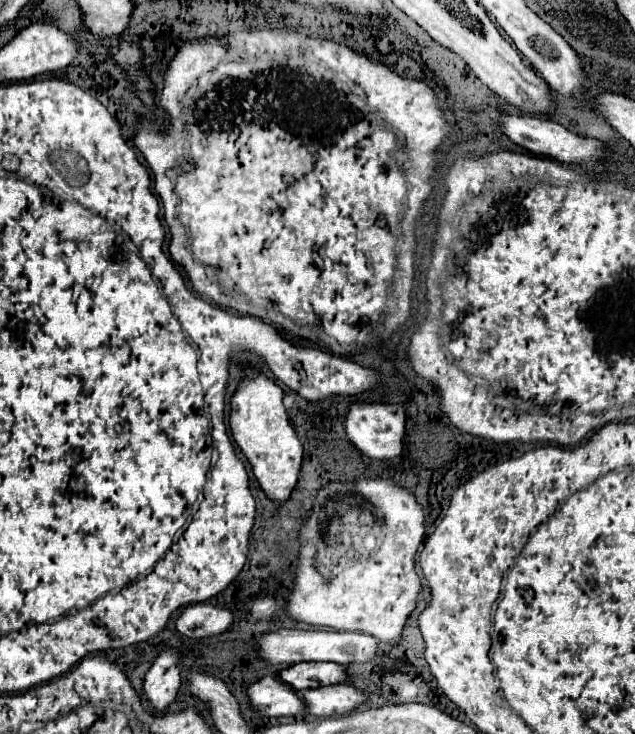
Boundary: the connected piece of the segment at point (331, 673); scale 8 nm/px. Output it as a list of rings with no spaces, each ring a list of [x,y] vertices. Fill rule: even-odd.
[[[300,662],[278,672],[278,678],[282,678],[282,682],[286,682],[292,690],[300,692],[306,688],[344,682],[346,668],[334,662]]]

